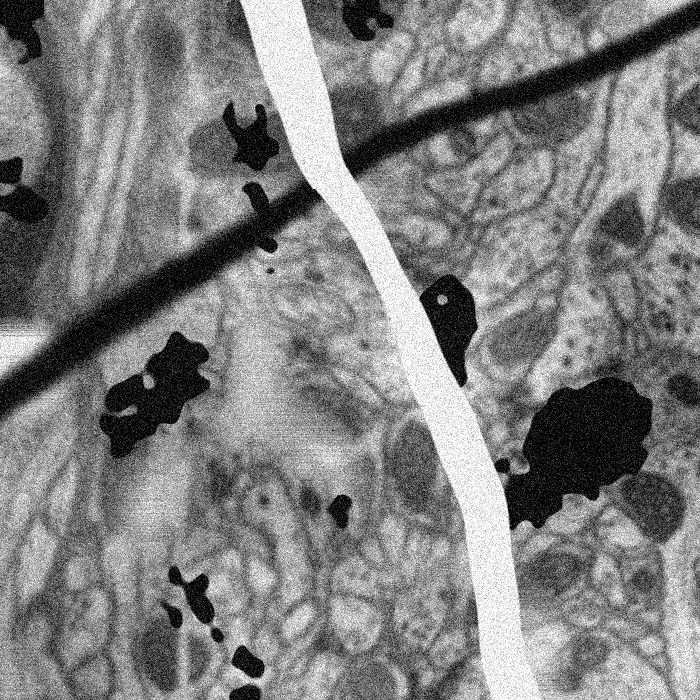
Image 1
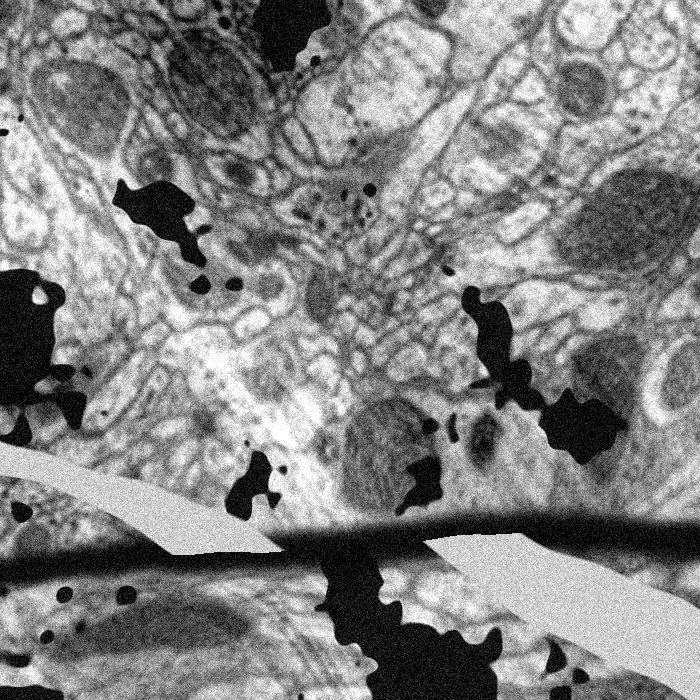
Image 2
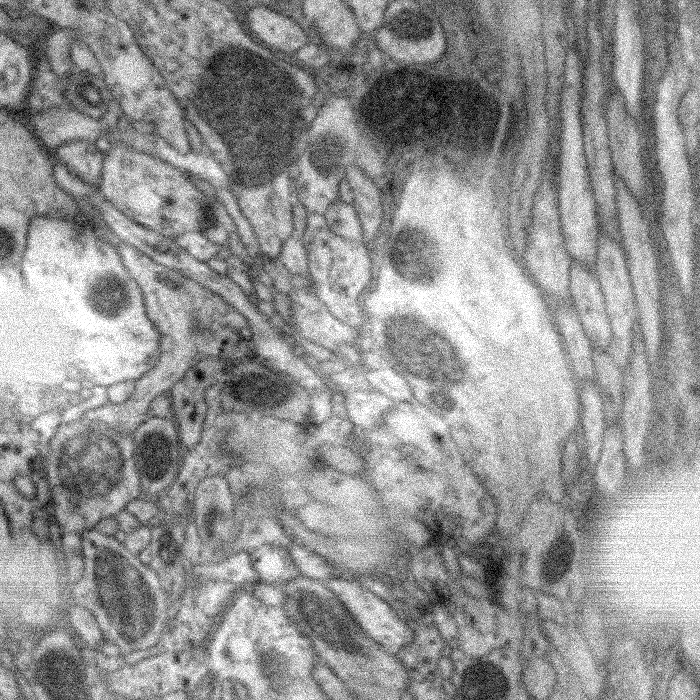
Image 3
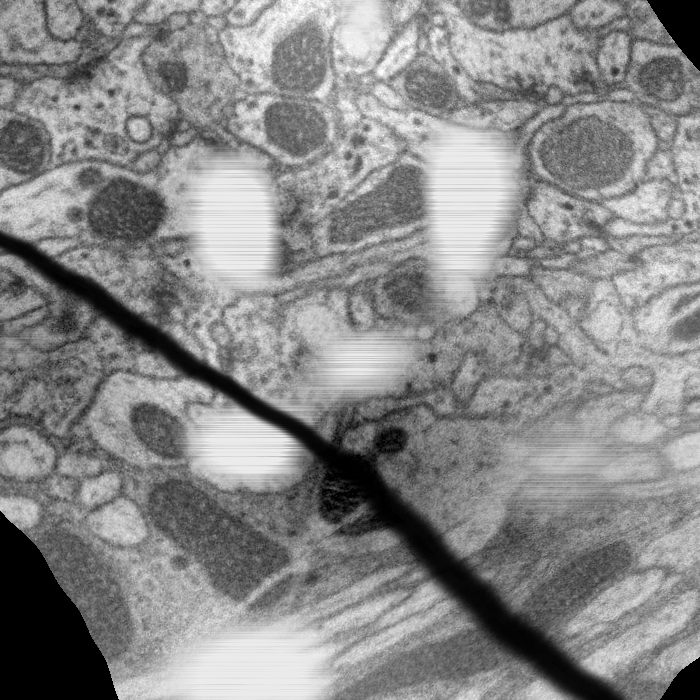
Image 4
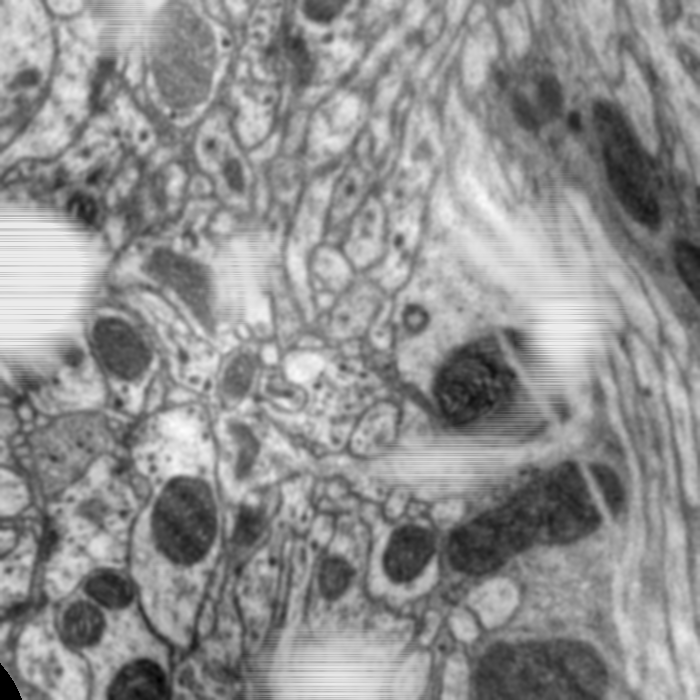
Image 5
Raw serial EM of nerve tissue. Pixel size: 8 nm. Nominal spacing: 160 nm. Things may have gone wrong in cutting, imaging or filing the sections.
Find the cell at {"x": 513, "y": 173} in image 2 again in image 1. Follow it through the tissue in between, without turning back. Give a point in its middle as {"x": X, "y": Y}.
{"x": 528, "y": 175}

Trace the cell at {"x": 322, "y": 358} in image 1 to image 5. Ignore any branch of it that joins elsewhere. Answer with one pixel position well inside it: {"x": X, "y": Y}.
{"x": 339, "y": 387}

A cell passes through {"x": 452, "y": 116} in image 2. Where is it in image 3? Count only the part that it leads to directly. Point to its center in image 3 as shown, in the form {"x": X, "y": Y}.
{"x": 198, "y": 326}

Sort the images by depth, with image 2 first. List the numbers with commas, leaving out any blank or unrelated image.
2, 3, 5, 4, 1

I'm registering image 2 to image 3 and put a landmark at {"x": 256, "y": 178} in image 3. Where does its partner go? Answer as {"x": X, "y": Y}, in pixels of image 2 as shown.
{"x": 537, "y": 240}

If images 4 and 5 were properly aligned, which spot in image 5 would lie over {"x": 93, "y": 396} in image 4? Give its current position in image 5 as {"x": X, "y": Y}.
{"x": 377, "y": 613}

